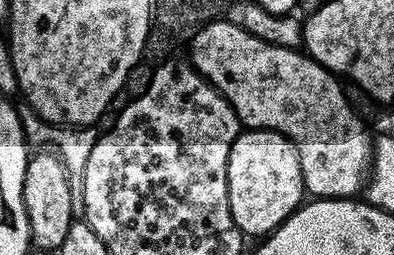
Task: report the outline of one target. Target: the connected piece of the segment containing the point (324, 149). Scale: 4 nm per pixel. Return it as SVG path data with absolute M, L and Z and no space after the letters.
M217 18L204 27L197 28L190 41L191 48L192 67L223 94L245 129L277 132L296 145L302 166L304 190L309 197L352 198L365 187L372 166L373 133L370 128L368 133L367 126L356 117L356 112L344 93L345 85L323 64L295 48L262 42L262 38L242 30L242 26L234 26L227 18Z

